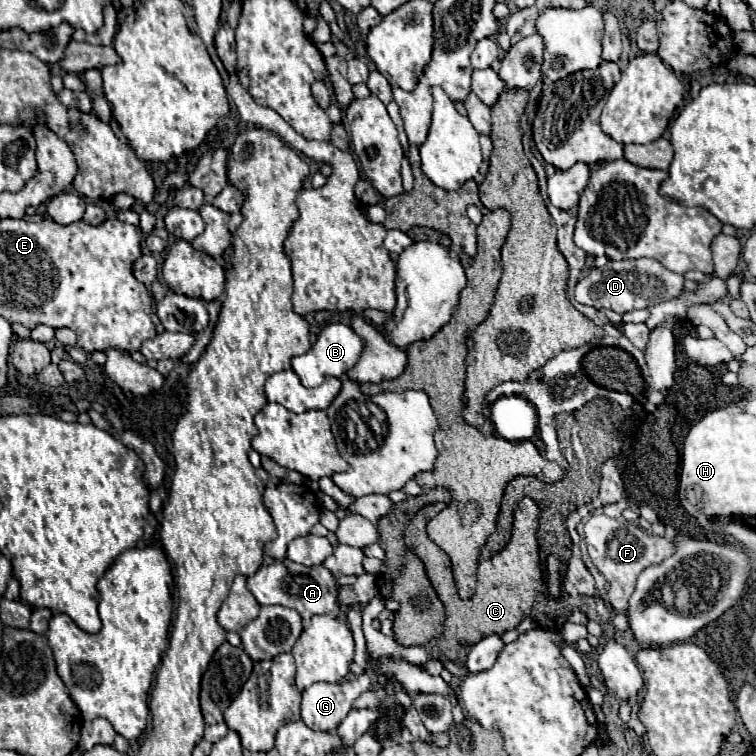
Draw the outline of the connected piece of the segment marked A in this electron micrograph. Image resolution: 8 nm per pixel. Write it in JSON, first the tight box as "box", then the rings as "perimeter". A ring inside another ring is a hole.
{"box":[248,560,338,620],"perimeter":[[[290,560],[272,562],[268,566],[260,566],[258,572],[248,578],[248,590],[260,604],[280,604],[286,608],[294,608],[304,620],[310,620],[316,614],[332,614],[338,608],[336,578],[324,566],[302,566]]]}

